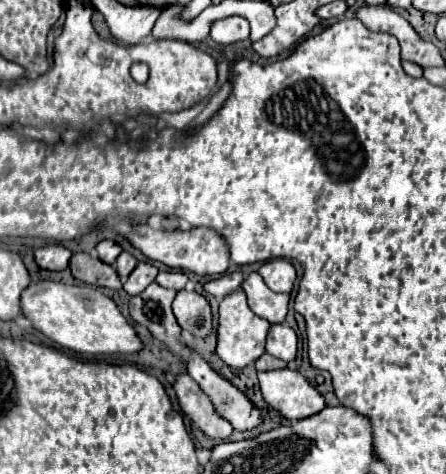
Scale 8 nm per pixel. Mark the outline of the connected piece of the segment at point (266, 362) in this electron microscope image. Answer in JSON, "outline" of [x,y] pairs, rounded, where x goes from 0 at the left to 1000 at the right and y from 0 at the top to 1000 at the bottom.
{"outline":[[[590,747],[576,764],[572,764],[572,776],[576,776],[576,785],[603,785],[603,781],[626,781],[626,776],[639,776],[643,768],[635,764],[635,759],[626,759],[626,755],[612,755],[612,751],[603,751],[603,747]]]}

